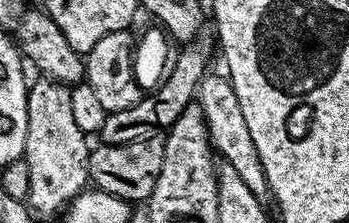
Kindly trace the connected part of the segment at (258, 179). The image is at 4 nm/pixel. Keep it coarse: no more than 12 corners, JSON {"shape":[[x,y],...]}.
{"shape":[[227,77],[196,95],[211,145],[257,199],[269,190],[259,152]]}

